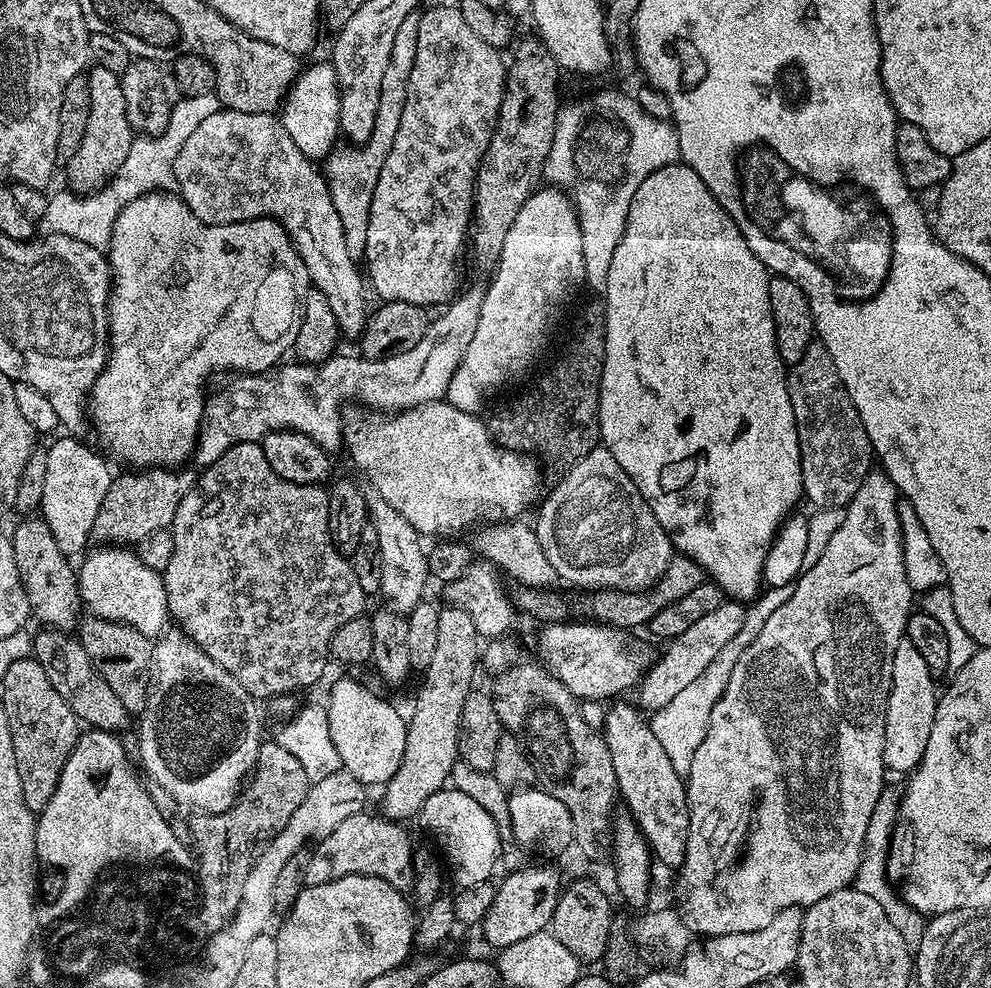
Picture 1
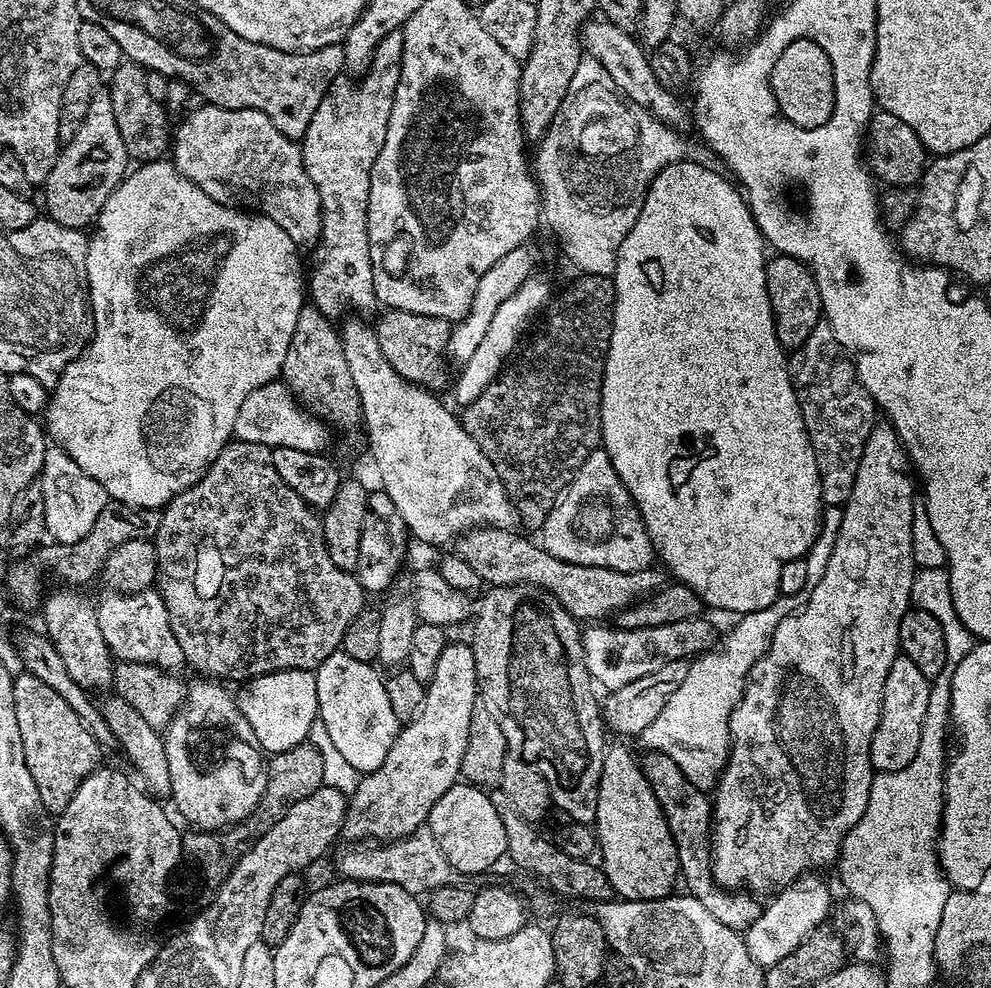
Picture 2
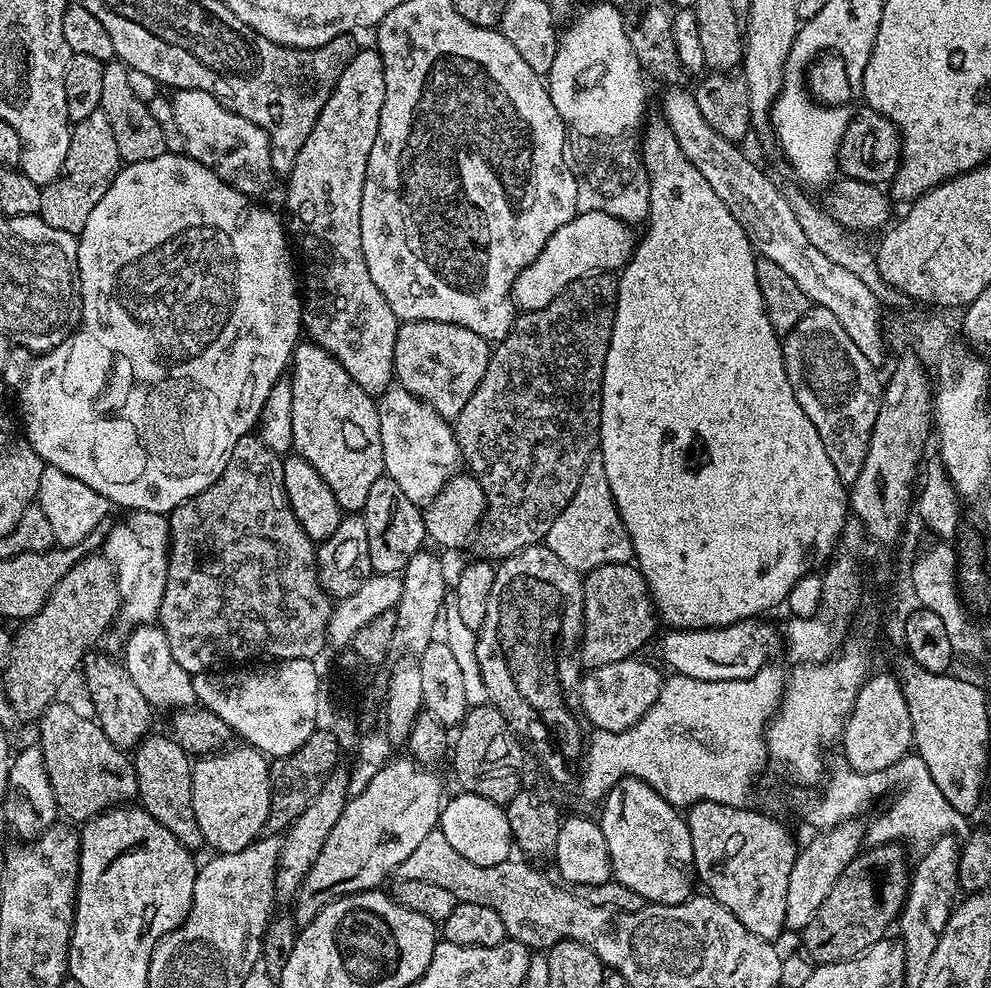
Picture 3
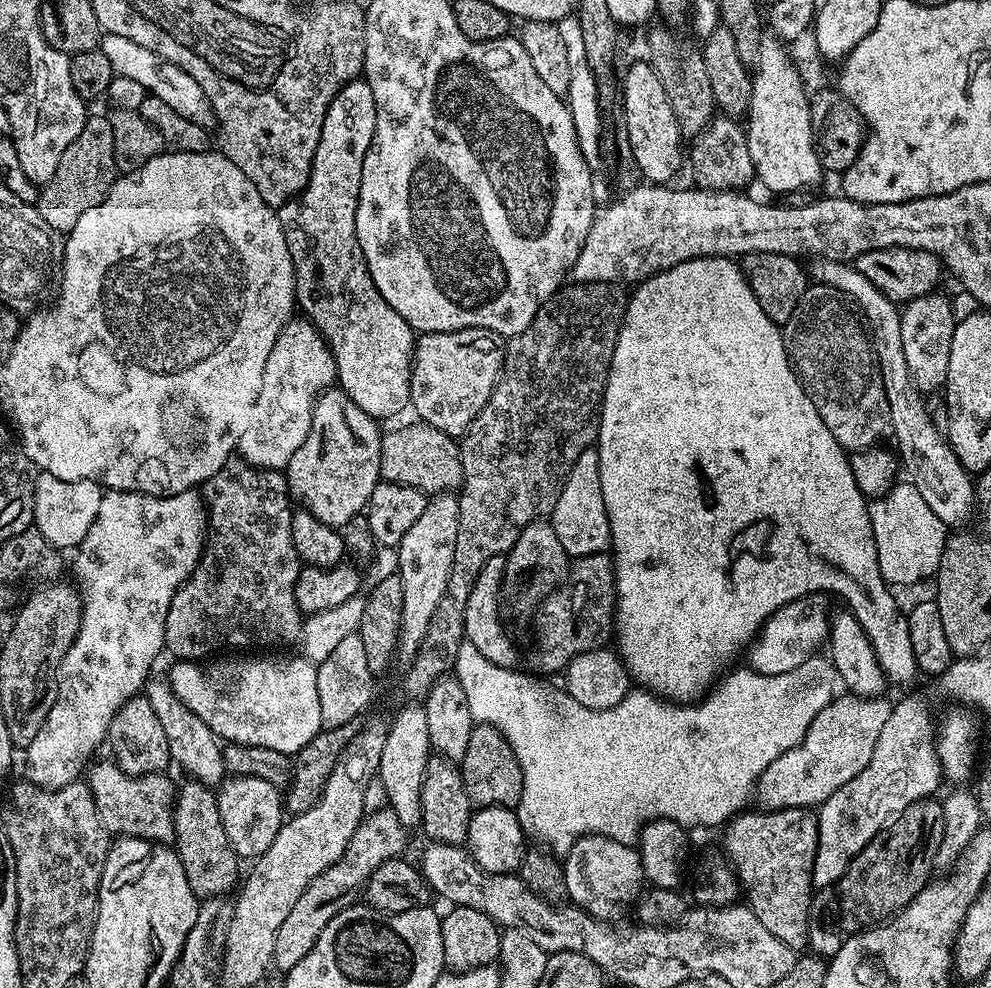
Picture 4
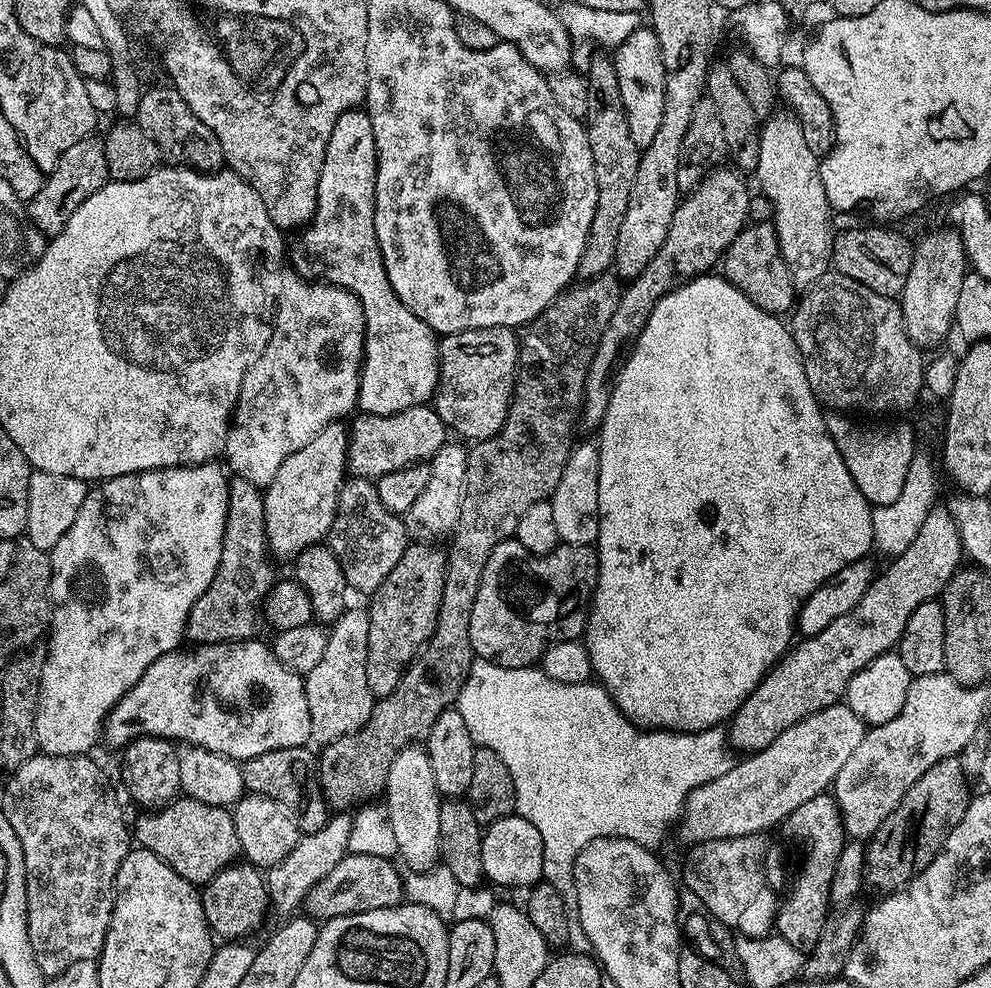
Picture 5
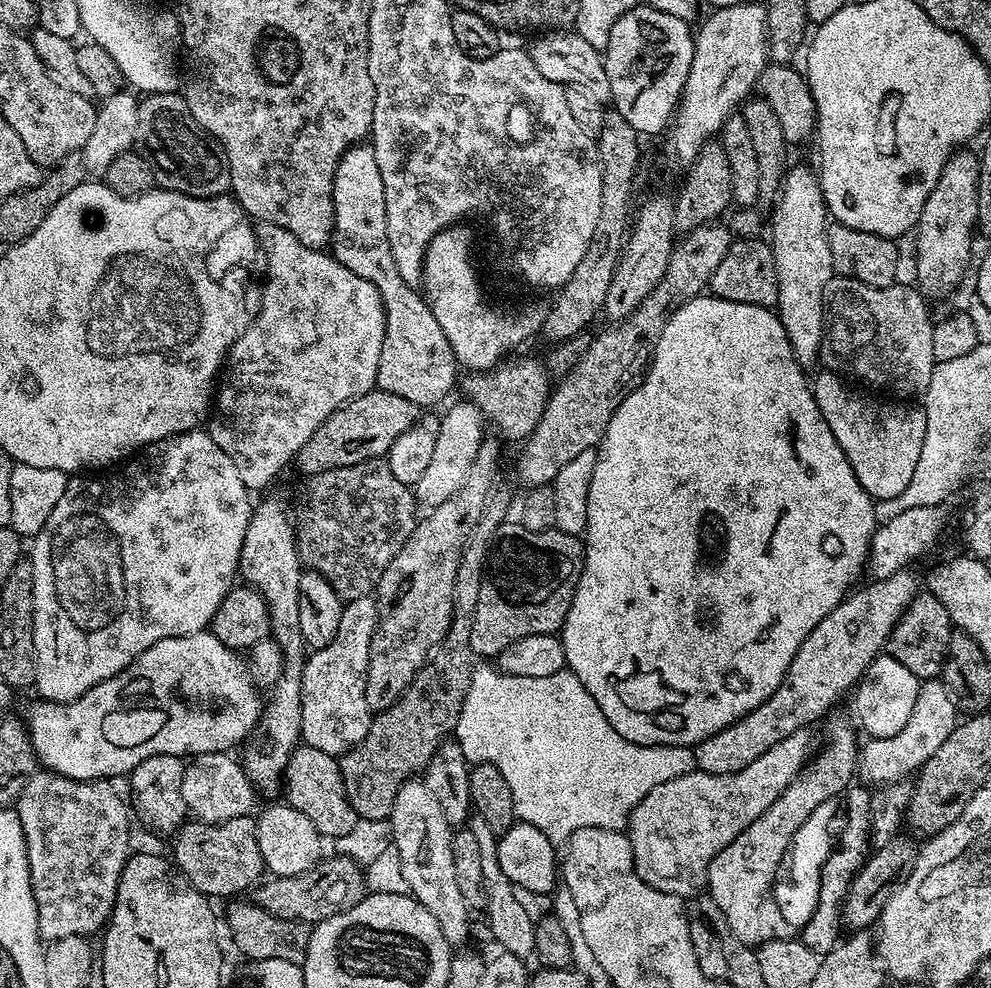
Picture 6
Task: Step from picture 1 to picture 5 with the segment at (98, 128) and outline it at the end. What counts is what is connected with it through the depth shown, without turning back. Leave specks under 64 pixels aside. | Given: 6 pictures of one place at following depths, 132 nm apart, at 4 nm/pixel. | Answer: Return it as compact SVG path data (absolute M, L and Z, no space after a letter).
M96 134L82 138L82 142L74 142L74 146L70 146L70 150L58 158L58 166L54 166L54 170L45 179L42 190L38 190L38 194L27 201L28 217L45 237L57 236L66 222L70 222L70 214L74 214L74 210L78 210L78 206L82 206L90 194L97 192L109 180L103 139Z

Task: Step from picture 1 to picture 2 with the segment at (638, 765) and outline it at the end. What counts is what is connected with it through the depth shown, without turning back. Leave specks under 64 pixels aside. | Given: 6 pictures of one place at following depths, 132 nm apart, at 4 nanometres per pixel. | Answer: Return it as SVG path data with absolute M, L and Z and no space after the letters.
M648 752L643 757L642 767L649 782L649 786L653 788L654 796L661 806L662 814L669 824L670 834L673 835L674 846L677 848L677 858L680 863L679 875L682 880L688 883L687 891L698 898L698 902L702 902L702 906L706 906L706 910L710 910L710 914L714 914L714 918L718 918L718 922L722 922L722 926L730 926L737 930L746 930L760 916L762 907L761 901L753 893L747 890L729 890L720 887L715 880L712 879L712 865L710 863L710 833L712 831L712 800L707 796L705 789L694 786L694 782L690 782L690 778L686 778L686 774L682 774L682 770L678 770L678 762L674 762L670 758L666 758L661 752Z

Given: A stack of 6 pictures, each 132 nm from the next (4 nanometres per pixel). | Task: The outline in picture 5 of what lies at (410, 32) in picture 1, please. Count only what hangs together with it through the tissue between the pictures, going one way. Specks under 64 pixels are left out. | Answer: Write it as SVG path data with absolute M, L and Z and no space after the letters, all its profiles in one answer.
M353 110L342 114L338 118L338 122L334 124L334 130L330 134L330 142L326 146L326 158L322 162L322 174L318 178L318 206L314 210L312 220L309 224L304 225L295 233L296 236L290 240L290 248L292 244L292 268L291 271L297 276L303 276L304 279L313 282L324 282L336 284L340 288L345 288L350 294L354 294L358 298L358 302L362 306L362 314L364 315L364 364L360 368L360 385L358 386L358 398L356 403L359 411L366 416L389 416L390 414L398 414L402 410L410 410L419 404L428 404L436 395L436 383L440 380L440 346L438 343L437 333L433 332L430 326L426 326L426 322L422 322L422 318L418 318L418 314L414 314L414 310L406 310L406 306L398 298L398 294L394 294L394 286L390 286L390 278L386 278L382 262L382 250L378 246L378 238L374 234L374 206L376 205L376 143L374 142L374 126L370 122L367 111Z

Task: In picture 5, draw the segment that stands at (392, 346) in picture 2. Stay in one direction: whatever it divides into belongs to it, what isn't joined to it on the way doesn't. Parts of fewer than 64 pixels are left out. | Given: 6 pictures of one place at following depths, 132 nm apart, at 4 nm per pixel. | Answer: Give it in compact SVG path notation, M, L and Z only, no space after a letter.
M479 328L440 336L440 380L436 383L434 407L442 418L445 429L457 432L468 442L488 440L500 432L508 417L512 391L516 389L516 377L520 366L520 341L511 328Z

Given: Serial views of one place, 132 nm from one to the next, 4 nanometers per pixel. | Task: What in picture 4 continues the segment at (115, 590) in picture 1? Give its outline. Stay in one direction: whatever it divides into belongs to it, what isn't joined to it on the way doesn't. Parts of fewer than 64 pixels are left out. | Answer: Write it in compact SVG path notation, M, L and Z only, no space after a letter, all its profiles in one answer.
M149 679L146 685L146 695L150 706L154 706L154 714L158 714L158 723L162 725L162 730L166 730L166 742L170 746L172 755L171 763L177 764L185 773L185 777L197 780L199 784L216 786L225 779L224 770L224 750L221 741L198 718L198 714L190 711L186 705L174 694L174 690L168 685L167 679Z

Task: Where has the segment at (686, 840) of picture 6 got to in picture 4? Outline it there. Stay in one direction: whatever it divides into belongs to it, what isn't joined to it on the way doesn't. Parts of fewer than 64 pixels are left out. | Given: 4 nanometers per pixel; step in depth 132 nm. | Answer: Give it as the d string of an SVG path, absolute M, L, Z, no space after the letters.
M840 694L830 701L820 713L813 718L810 726L797 739L796 743L785 747L770 766L760 775L754 789L754 800L764 810L777 808L807 808L823 804L838 786L846 786L854 774L866 770L866 762L870 762L870 754L874 754L874 746L878 743L878 734L882 734L882 726L886 726L886 718L890 718L892 704L880 696L853 696Z

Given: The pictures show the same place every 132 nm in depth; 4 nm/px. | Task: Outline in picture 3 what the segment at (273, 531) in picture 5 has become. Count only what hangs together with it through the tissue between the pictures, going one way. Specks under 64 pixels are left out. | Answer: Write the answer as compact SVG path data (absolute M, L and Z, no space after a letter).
M311 342L297 343L290 361L290 383L292 385L292 448L295 455L306 458L318 474L322 474L322 482L330 486L334 498L338 498L338 506L348 514L359 513L366 506L366 497L370 494L370 486L379 476L385 475L382 458L382 434L378 414L377 401L322 346Z

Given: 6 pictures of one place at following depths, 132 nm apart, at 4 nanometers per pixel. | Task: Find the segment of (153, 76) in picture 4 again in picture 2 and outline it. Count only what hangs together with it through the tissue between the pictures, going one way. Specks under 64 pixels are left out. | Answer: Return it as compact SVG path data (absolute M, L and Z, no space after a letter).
M210 103L203 107L193 107L183 117L185 120L181 122L180 129L175 129L170 156L176 169L219 204L270 218L278 222L278 226L282 226L282 230L286 230L301 249L311 249L320 238L320 199L314 182L310 182L310 174L306 174L304 169L299 143L286 138L286 134L282 134L266 114L253 108L219 108Z

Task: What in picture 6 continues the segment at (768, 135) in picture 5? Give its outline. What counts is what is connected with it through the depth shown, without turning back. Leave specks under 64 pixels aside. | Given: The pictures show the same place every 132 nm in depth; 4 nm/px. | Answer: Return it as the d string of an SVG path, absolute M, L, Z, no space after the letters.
M789 167L770 212L770 243L778 270L778 302L774 309L786 330L788 347L797 365L808 370L826 340L824 291L833 276L828 226L830 217L824 205L820 178L808 168Z

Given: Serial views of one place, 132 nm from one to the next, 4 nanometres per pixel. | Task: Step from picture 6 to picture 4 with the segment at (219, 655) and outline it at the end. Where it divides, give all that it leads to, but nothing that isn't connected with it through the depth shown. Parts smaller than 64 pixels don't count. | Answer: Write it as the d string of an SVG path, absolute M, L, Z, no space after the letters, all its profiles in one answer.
M240 654L237 660L216 660L197 662L176 660L166 673L168 685L174 694L186 705L221 741L229 744L266 746L270 750L295 754L322 731L320 719L322 710L318 706L318 674L316 664L303 655L296 654L289 660L271 660L268 654Z

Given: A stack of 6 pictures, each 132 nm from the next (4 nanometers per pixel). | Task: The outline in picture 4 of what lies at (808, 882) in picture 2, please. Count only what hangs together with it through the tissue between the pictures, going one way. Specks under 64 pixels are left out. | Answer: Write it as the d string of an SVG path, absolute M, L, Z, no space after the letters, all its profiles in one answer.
M904 696L892 704L890 718L878 734L878 743L866 770L854 774L846 786L838 786L830 798L819 805L818 846L814 854L812 882L817 889L839 885L846 866L883 828L887 828L906 806L927 800L942 784L936 753L936 728L932 712L916 696Z

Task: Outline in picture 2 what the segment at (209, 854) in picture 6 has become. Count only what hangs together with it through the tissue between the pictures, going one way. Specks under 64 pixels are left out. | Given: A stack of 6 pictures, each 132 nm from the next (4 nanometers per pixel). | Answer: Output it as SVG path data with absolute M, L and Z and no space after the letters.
M25 670L14 679L14 711L18 714L26 767L34 778L34 786L38 786L38 798L42 798L42 806L48 812L59 814L70 806L70 798L74 798L80 783L101 767L101 746L69 703Z

